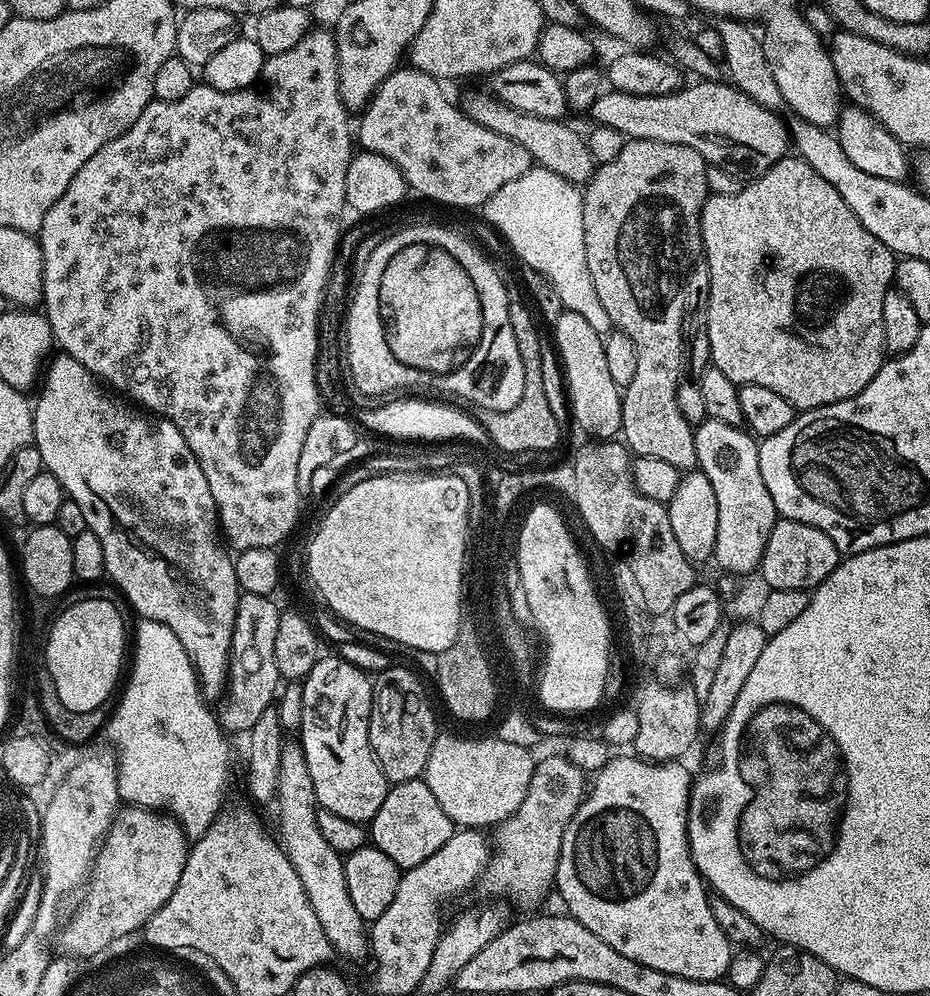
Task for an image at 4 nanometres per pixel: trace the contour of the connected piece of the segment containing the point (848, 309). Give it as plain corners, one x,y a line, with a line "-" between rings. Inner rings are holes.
789,154
778,161
770,170
755,177
737,196
709,195
700,211
700,239
704,244
703,259
708,263
706,279
708,279
708,350
711,367
722,370
726,378
735,384
753,384
766,386
774,390
774,394
782,394
786,402
790,402
797,410
821,408
834,402
842,402
854,398
872,381
874,374
884,365
886,349
884,347
884,327
882,326
882,302
888,289
893,287
896,279
897,257
886,245
878,242
858,218
854,218
854,210
842,202
842,194
814,170
805,160
795,154

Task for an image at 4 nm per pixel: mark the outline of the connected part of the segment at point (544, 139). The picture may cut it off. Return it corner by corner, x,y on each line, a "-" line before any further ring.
472,92
462,101
464,113
471,120
478,122
478,126
486,126
486,130
494,130
494,134
502,134
502,138
510,138
521,144
539,167
566,178
571,184
587,185
598,165
590,154
587,139
583,135
579,136
570,125
564,124
563,119
547,120
514,110
499,96
488,92

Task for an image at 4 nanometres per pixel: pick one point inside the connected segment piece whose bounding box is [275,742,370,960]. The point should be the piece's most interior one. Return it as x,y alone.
321,868

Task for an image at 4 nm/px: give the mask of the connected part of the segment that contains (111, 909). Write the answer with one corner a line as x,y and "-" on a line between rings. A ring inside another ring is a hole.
121,807
104,838
100,853
92,864
90,887
63,921
58,933
59,951
75,954
80,958
96,956
103,948
110,947
115,940
120,940
131,932
139,933
145,922
168,901
170,894
174,894
174,886
178,886
178,878
182,878
182,870
186,866
189,847
190,837
179,819
150,808

